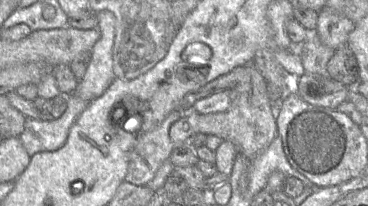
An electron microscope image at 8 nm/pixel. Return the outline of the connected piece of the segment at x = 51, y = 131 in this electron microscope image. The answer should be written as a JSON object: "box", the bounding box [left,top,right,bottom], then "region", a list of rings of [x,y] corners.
{"box":[19,93,89,156],"region":[[[72,93],[67,109],[56,120],[43,121],[27,117],[19,139],[29,156],[38,152],[51,152],[60,149],[67,141],[71,127],[89,102]]]}

